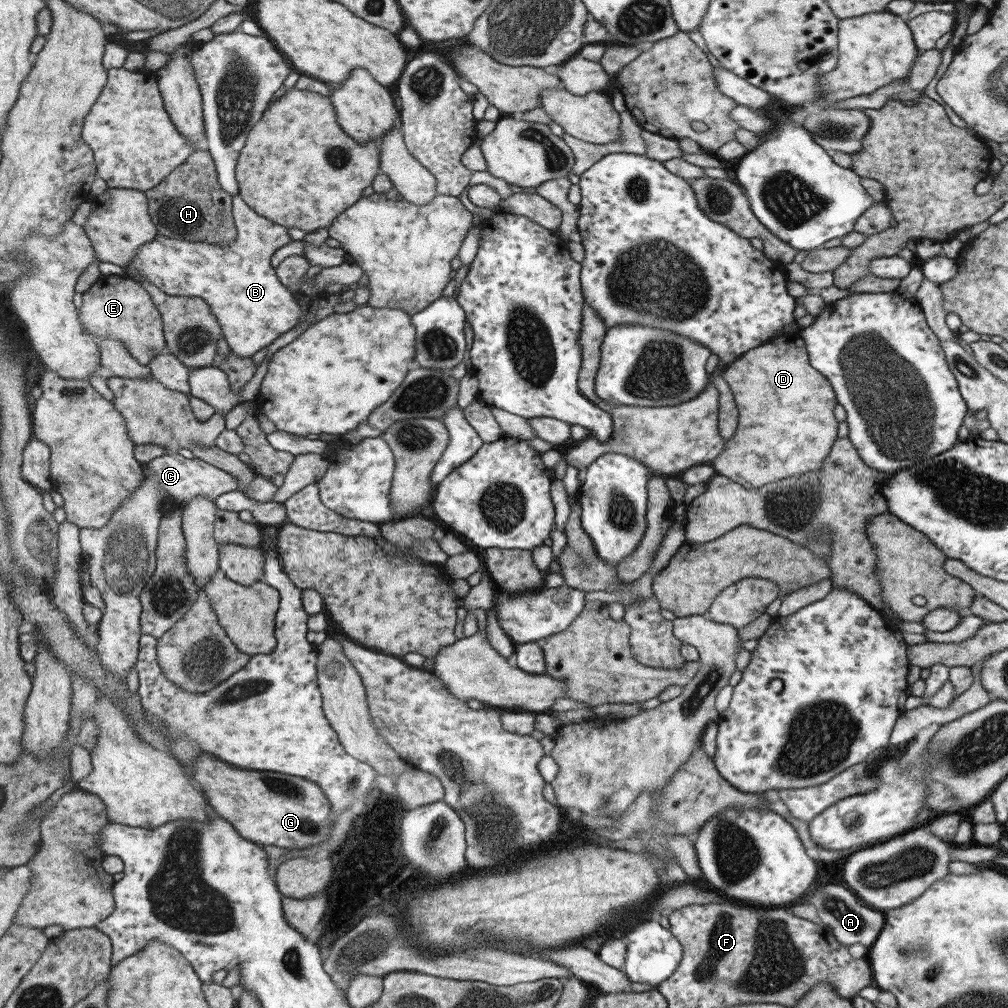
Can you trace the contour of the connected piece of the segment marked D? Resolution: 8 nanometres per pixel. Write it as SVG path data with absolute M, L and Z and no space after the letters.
M798 332L781 334L771 340L747 350L721 372L728 384L735 406L739 410L737 436L735 432L725 441L725 450L715 457L710 465L716 475L725 476L742 488L758 488L785 478L797 478L816 471L827 457L831 444L837 439L838 422L833 418L836 398L831 385L815 372L808 362L804 342Z

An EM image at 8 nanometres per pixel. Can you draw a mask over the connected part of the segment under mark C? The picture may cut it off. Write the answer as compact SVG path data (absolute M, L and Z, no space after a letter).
M177 453L159 456L143 465L149 476L144 476L141 486L122 500L105 526L78 529L80 551L89 558L86 569L90 584L100 592L105 607L96 627L96 653L102 667L122 681L125 681L126 673L136 661L138 638L142 634L138 593L156 567L154 553L158 522L165 511L178 506L182 508L196 496L214 501L217 496L237 488L237 481L229 472L197 458L187 460Z

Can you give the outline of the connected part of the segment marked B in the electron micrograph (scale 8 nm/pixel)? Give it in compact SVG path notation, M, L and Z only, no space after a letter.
M238 194L232 196L232 217L236 228L233 242L210 246L156 234L153 240L137 248L123 276L131 278L126 272L132 272L169 296L204 300L217 319L230 351L245 358L298 324L302 308L269 265L271 254L291 241L286 228L258 216Z

